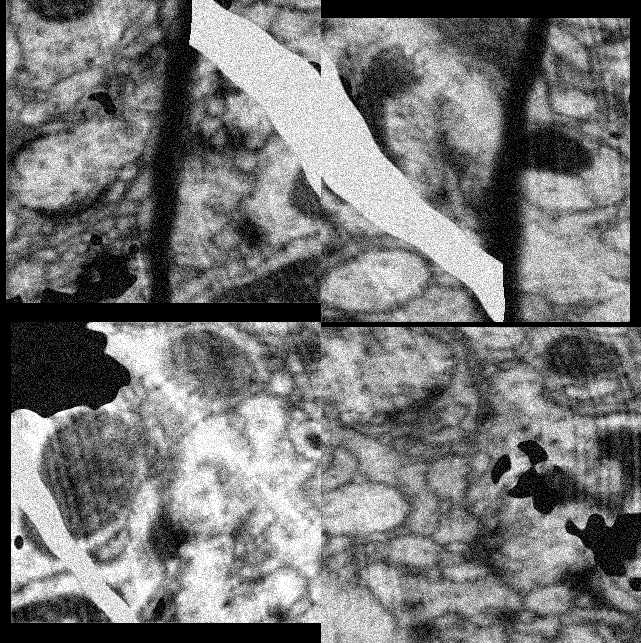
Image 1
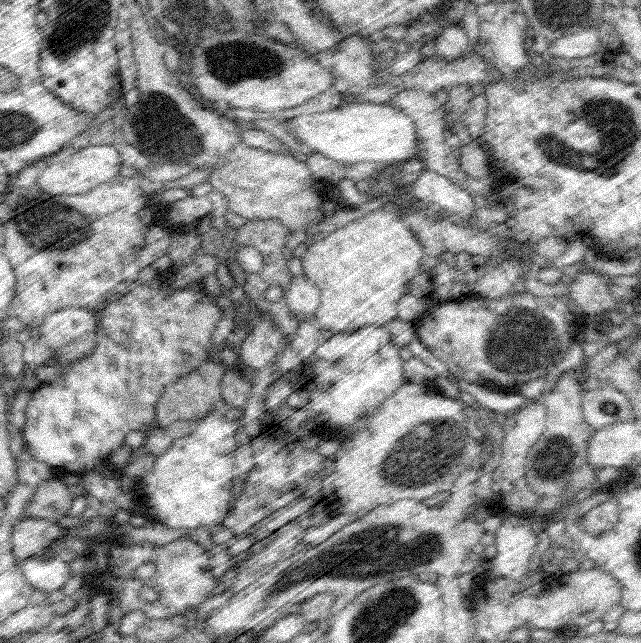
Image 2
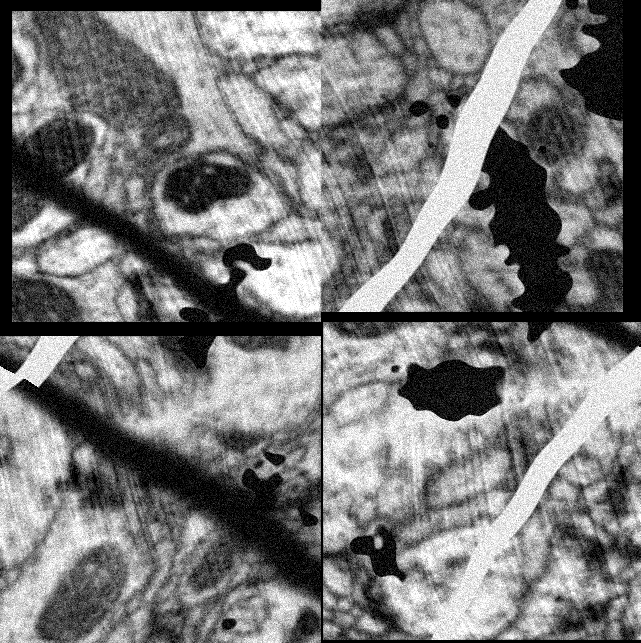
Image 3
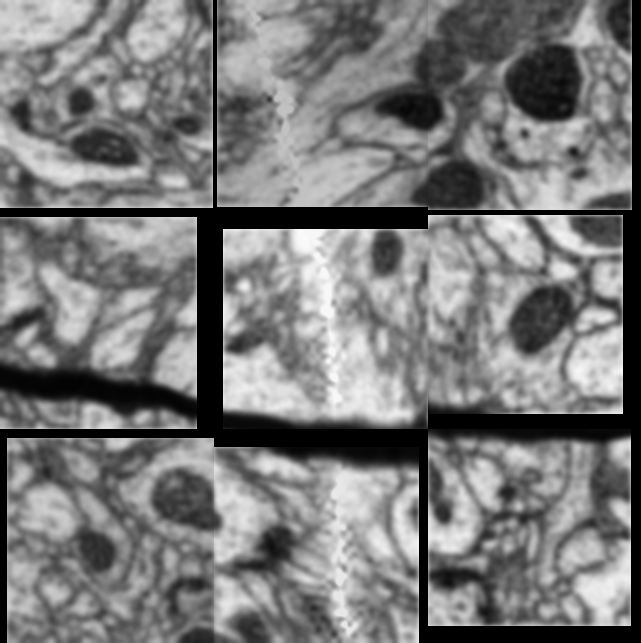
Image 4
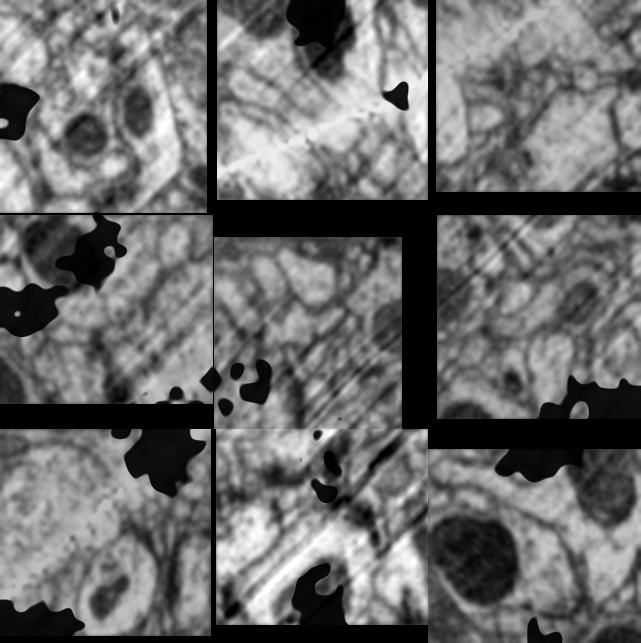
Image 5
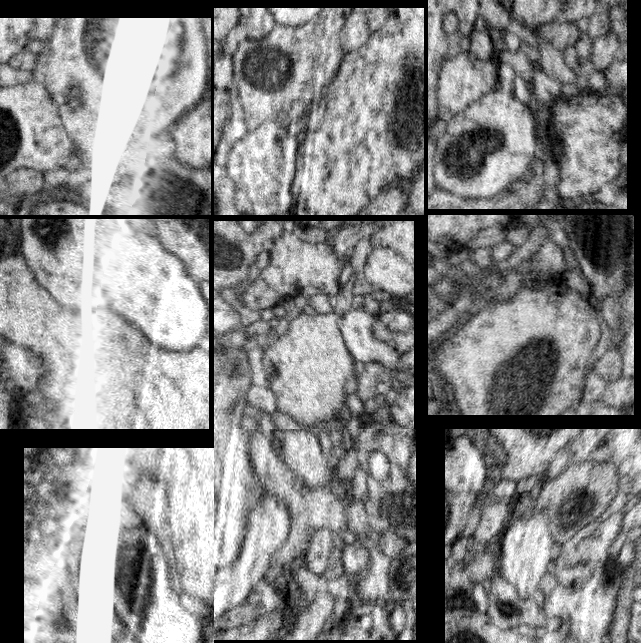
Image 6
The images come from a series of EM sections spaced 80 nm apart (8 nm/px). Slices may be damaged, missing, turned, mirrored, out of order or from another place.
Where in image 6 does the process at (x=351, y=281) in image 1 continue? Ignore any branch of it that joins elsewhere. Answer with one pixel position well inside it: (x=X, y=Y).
(x=202, y=129)

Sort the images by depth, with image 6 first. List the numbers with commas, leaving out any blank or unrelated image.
6, 4, 5, 3, 2, 1

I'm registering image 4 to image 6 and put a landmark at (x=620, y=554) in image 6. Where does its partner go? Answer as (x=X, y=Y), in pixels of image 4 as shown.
(x=64, y=627)

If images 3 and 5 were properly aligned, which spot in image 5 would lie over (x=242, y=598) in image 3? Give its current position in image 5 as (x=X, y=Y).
(x=606, y=345)

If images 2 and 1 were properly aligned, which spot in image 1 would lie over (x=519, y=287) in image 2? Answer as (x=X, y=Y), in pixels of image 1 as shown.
(x=513, y=642)

